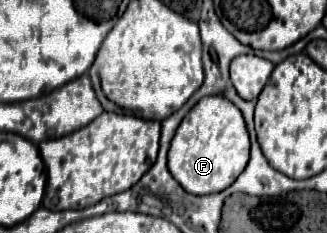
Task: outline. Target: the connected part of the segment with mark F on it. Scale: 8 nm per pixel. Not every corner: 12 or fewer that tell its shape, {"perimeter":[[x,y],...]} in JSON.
{"perimeter":[[202,98],[168,170],[190,194],[228,188],[248,164],[242,112]]}

